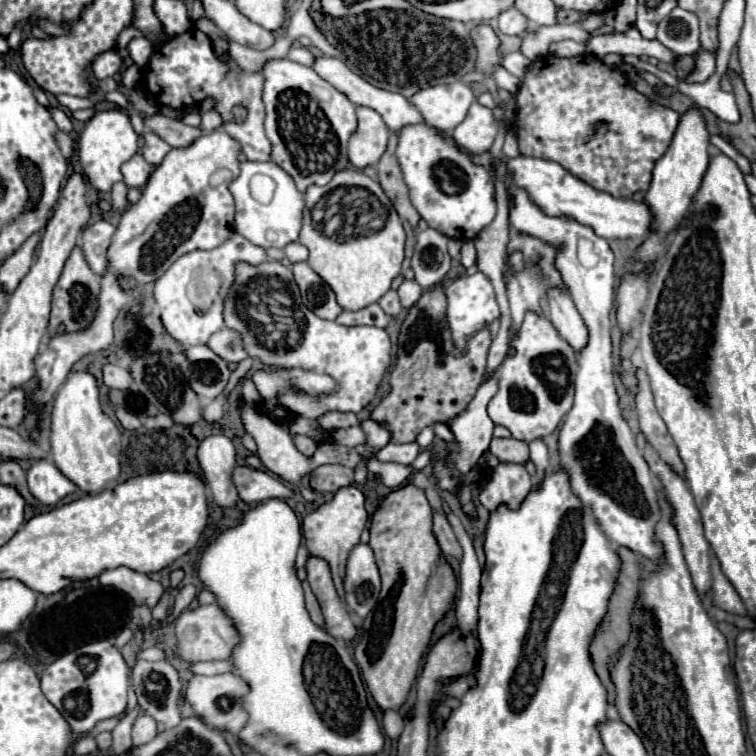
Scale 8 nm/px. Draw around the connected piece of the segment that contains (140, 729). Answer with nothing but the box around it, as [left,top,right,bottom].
[132,714,156,746]

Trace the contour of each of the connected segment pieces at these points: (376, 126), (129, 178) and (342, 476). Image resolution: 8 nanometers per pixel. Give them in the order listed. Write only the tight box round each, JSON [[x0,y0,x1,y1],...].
[[348,106,390,170],[122,154,152,188],[310,464,354,492]]

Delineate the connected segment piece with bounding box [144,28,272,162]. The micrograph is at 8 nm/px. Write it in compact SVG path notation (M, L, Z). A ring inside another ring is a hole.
M190 28L180 36L168 38L164 44L156 46L148 68L144 74L144 90L152 94L156 102L162 106L170 106L176 110L188 110L198 106L204 98L212 96L216 100L216 110L224 118L224 130L240 142L242 152L246 160L258 160L268 162L270 160L270 140L264 132L264 102L262 102L262 86L264 76L262 74L250 74L242 72L232 60L224 62L214 54L212 40L206 38L206 34L198 28ZM232 106L246 106L248 118L238 124L232 120Z

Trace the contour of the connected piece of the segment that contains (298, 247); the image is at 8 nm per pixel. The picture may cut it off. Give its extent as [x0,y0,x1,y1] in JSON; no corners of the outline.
[284,242,308,264]

